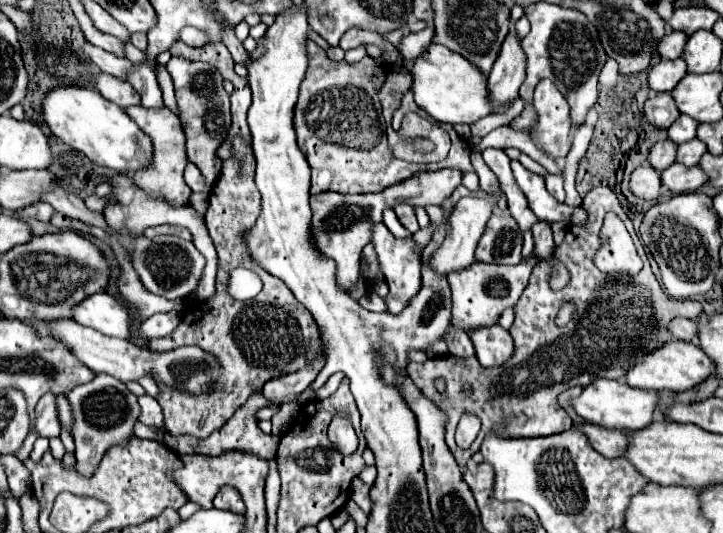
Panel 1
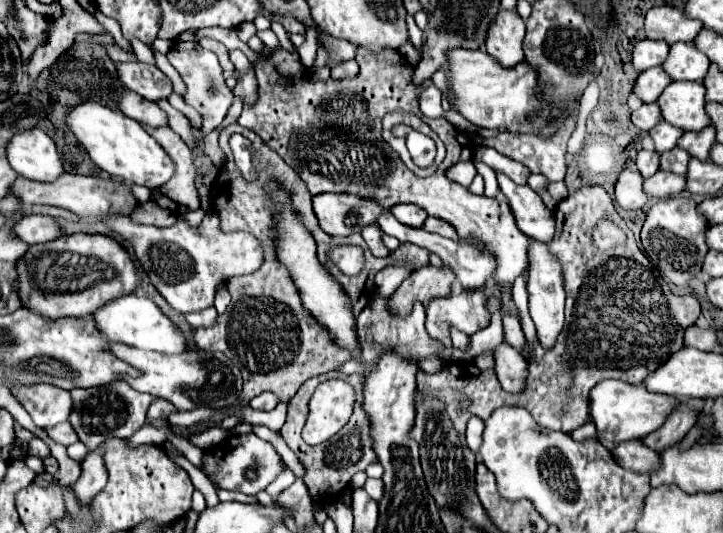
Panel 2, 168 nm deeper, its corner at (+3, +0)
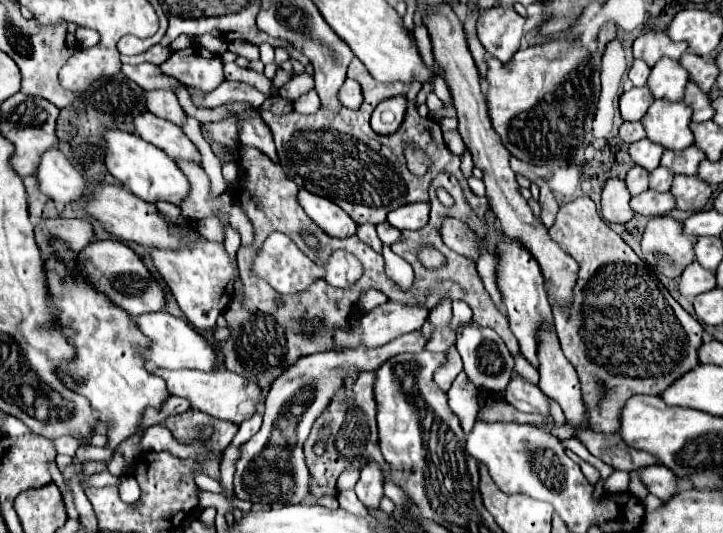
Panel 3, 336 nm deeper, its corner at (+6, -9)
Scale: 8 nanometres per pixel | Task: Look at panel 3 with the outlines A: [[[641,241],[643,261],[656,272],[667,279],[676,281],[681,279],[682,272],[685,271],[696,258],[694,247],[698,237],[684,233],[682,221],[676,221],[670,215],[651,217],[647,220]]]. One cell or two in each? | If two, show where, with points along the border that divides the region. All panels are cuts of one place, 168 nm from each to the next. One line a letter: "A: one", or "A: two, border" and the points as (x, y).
A: one

